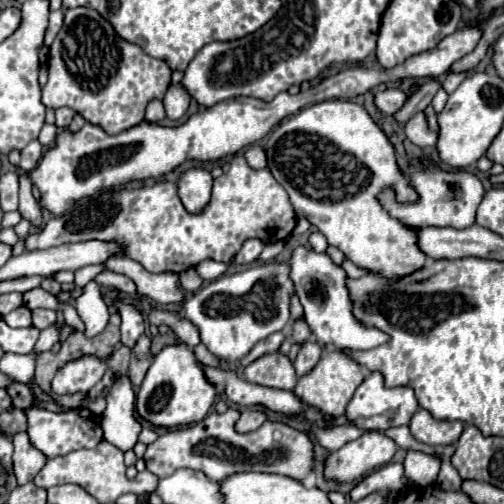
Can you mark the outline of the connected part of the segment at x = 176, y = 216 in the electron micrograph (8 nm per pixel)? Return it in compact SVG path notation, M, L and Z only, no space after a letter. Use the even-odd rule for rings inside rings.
M234 155L228 173L214 179L210 205L200 215L190 215L184 209L176 185L168 181L142 189L106 191L78 205L72 213L52 217L40 231L26 235L26 251L86 239L116 239L126 245L124 255L142 263L146 271L182 273L204 259L232 261L240 245L248 239L260 239L264 243L270 243L270 239L272 243L284 241L294 227L296 211L292 209L286 189L268 169L252 169L244 155Z

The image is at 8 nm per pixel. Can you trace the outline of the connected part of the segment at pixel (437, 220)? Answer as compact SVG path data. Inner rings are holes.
M410 167L408 171L410 185L420 195L418 203L398 203L392 191L384 191L380 195L382 205L388 209L388 213L400 221L404 221L410 227L454 227L464 229L476 223L476 209L484 197L484 187L480 179L474 173L468 171L440 171L440 169L420 169Z

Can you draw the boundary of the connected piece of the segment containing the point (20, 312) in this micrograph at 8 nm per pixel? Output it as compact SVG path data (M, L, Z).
M26 305L14 309L14 311L10 313L10 319L12 319L10 327L30 327L30 325L32 325L32 317L30 317L30 315L32 315L32 313L30 313L30 309L28 309Z

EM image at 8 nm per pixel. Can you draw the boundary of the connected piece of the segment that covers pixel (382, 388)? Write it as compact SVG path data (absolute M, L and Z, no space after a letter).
M376 371L376 373L370 373L368 377L364 377L364 381L358 385L356 393L352 395L352 401L348 403L346 419L364 431L370 431L370 429L384 431L390 427L408 425L416 409L418 409L418 401L416 401L416 395L412 393L412 389L408 389L408 387L386 387L384 375L380 371Z

